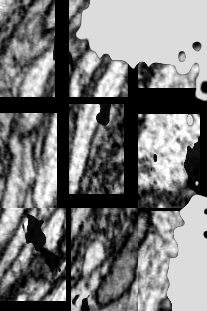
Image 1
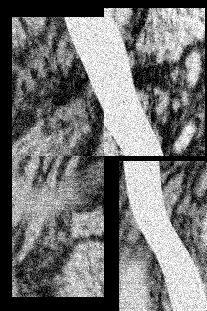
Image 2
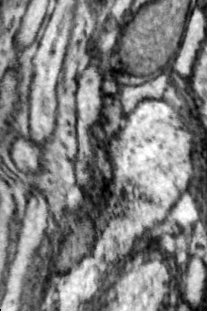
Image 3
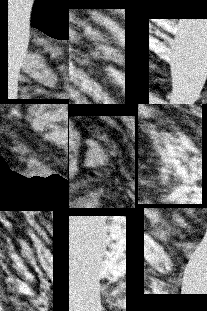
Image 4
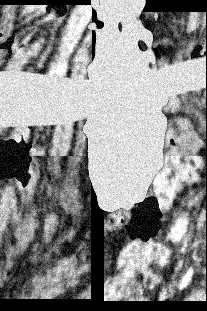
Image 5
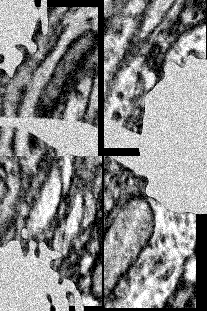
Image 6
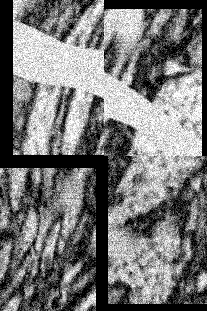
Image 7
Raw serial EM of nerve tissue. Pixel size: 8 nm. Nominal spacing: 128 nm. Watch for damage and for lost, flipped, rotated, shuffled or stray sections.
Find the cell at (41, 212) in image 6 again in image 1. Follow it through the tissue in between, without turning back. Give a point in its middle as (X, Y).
(52, 167)

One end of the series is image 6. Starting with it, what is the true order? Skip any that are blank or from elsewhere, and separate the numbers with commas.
6, 1, 7, 4, 5, 2, 3

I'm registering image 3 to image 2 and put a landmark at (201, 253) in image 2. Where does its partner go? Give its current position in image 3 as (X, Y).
(57, 105)

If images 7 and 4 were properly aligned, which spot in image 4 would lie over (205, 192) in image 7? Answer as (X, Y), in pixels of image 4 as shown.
(9, 122)

